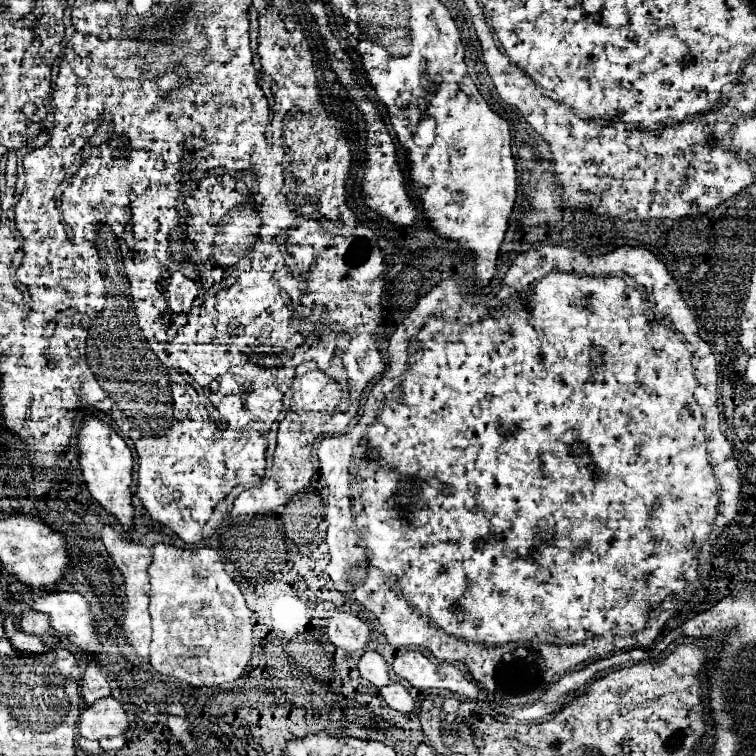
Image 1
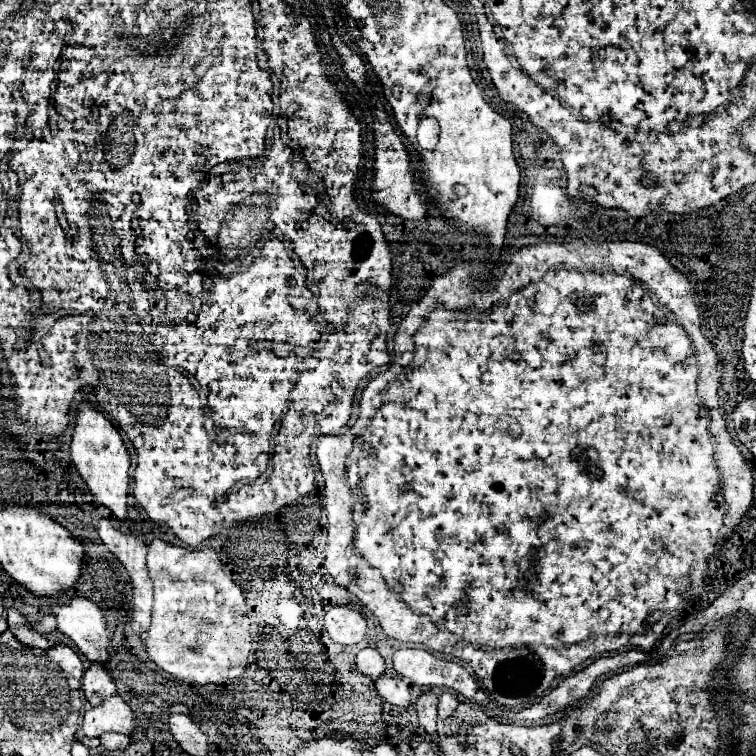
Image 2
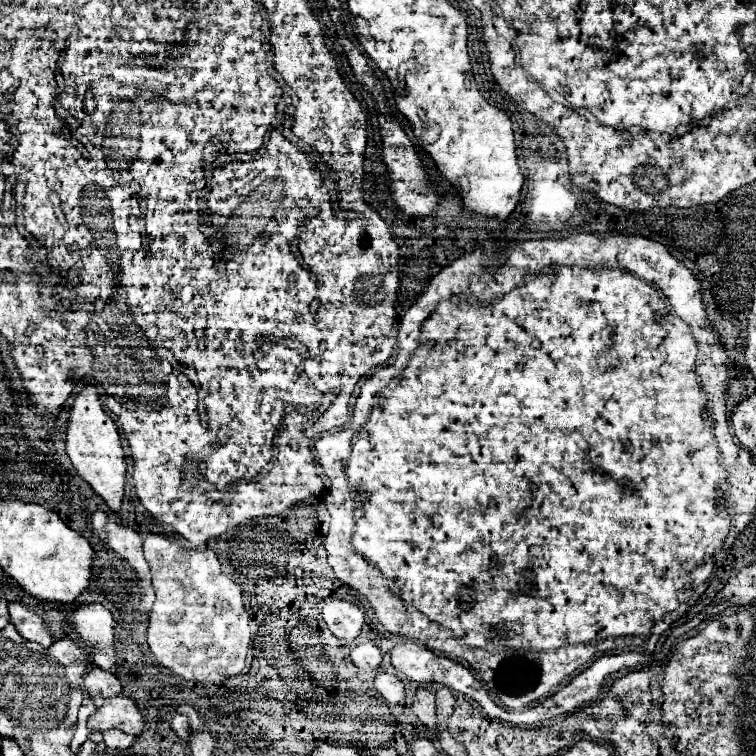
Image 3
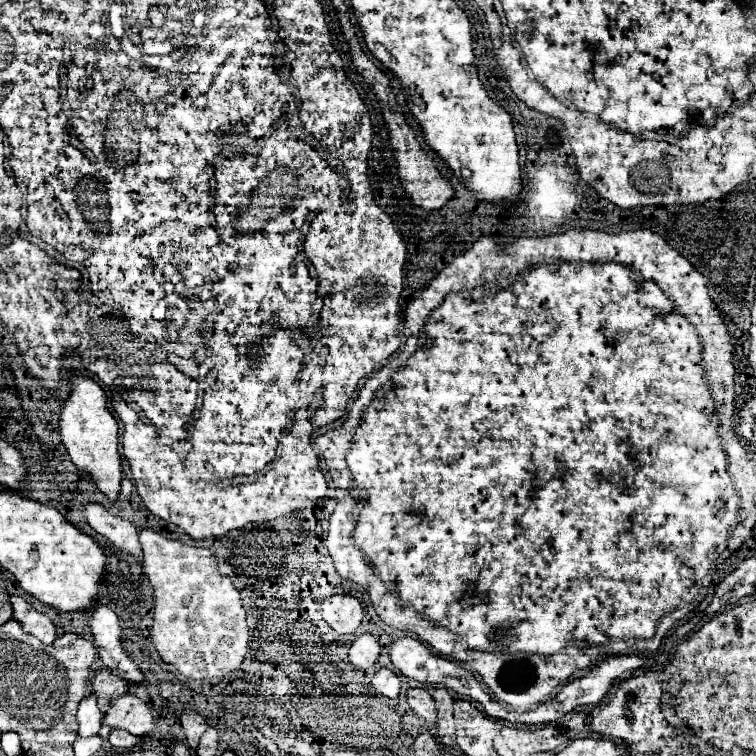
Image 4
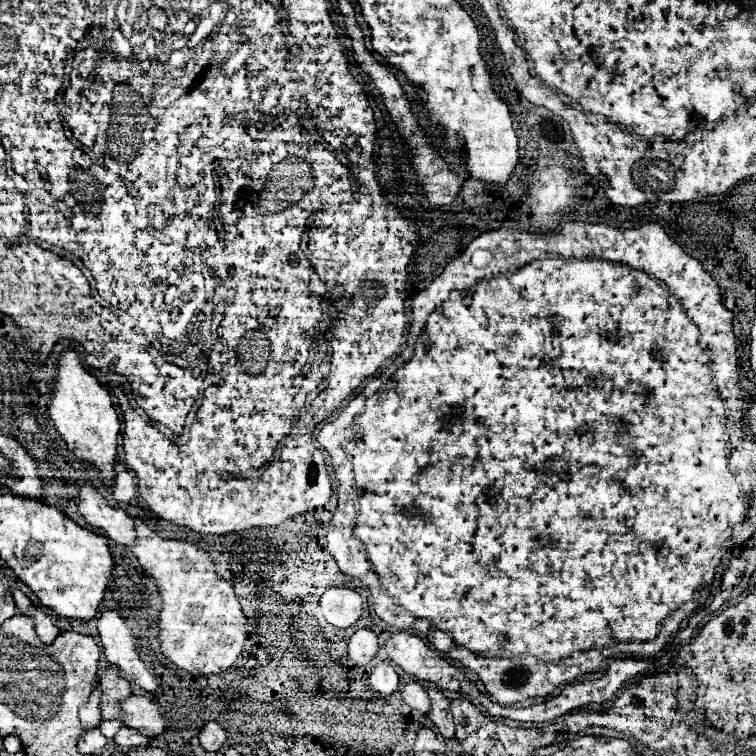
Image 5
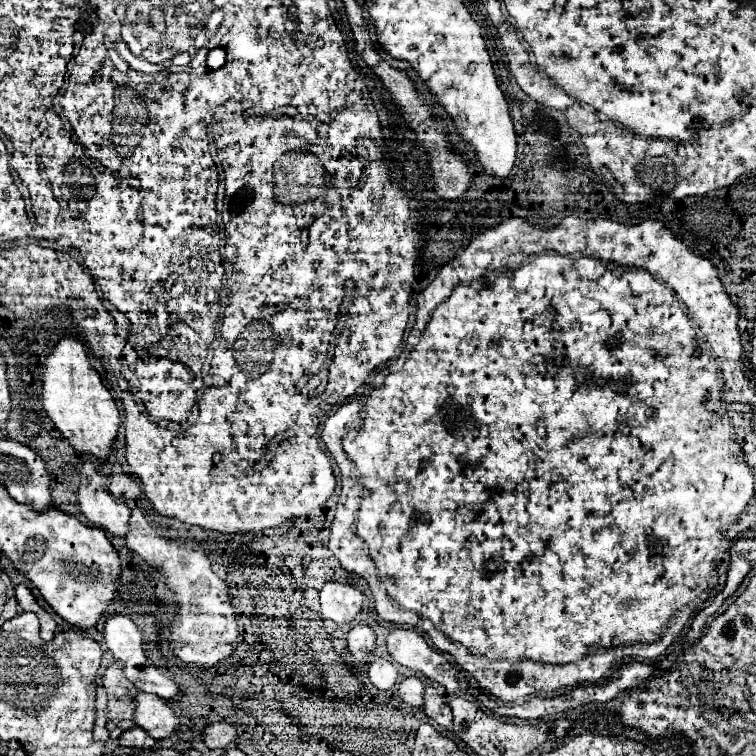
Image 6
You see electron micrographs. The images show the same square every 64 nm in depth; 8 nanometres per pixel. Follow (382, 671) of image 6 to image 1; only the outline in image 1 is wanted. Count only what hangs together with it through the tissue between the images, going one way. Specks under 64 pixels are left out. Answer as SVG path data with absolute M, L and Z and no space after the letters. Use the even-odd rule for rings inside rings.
M392 682L388 686L382 686L380 696L384 698L387 704L390 704L392 708L396 708L398 712L402 712L402 714L410 714L416 708L416 702L414 702L412 694L400 682Z

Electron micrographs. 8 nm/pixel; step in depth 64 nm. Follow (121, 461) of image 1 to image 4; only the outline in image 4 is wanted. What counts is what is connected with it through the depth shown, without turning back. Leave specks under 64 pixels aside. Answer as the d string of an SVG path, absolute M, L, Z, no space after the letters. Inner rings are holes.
M68 370L66 382L70 386L70 396L62 402L62 408L58 412L58 422L60 422L58 430L60 430L62 442L70 454L70 460L80 470L90 474L98 490L104 492L110 502L116 502L120 492L122 466L120 466L120 454L118 454L118 422L108 408L108 398L96 380L84 378L74 370Z

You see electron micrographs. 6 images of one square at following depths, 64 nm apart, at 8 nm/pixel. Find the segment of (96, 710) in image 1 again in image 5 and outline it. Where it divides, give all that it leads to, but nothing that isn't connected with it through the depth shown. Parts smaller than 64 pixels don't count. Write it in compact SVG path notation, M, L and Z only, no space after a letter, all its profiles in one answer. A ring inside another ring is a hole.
M134 694L122 702L122 722L144 736L158 736L168 730L168 720L158 710L158 704L150 694Z

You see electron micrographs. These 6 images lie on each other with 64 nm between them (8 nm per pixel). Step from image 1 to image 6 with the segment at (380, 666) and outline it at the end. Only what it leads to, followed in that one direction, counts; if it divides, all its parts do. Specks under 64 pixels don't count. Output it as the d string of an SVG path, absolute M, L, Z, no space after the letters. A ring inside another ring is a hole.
M356 624L350 628L348 636L348 650L356 656L356 658L366 658L374 646L376 646L376 636L374 636L374 630L370 626L362 626L362 624Z

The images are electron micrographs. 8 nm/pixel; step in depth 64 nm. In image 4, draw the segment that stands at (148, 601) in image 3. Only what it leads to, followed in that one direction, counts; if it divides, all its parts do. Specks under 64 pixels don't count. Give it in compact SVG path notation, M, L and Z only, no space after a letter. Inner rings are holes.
M86 502L84 516L88 524L102 536L106 536L118 550L132 554L140 560L140 542L138 542L138 528L124 520L122 516L110 514L100 502Z

